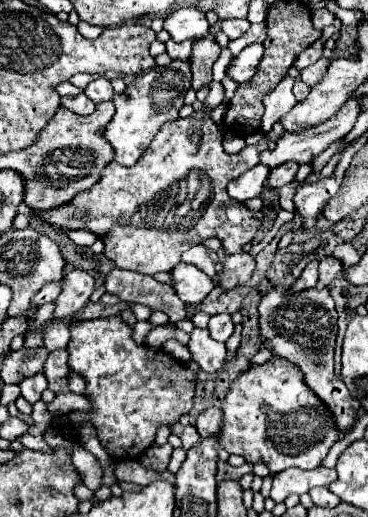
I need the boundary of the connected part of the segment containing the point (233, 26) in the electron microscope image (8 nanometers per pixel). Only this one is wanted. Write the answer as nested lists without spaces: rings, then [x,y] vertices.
[[[239,18],[239,20],[223,20],[221,26],[223,26],[223,32],[229,36],[229,40],[235,40],[241,34],[245,34],[251,24],[247,18]]]

